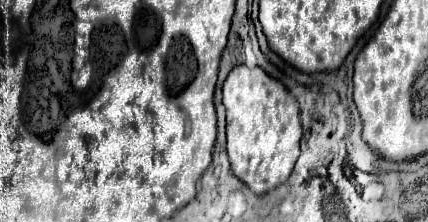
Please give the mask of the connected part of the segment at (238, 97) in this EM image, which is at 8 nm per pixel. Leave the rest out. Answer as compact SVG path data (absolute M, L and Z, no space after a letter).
M235 66L223 84L227 108L227 152L233 174L255 194L265 194L283 184L299 156L301 116L291 92L271 78L261 66Z

